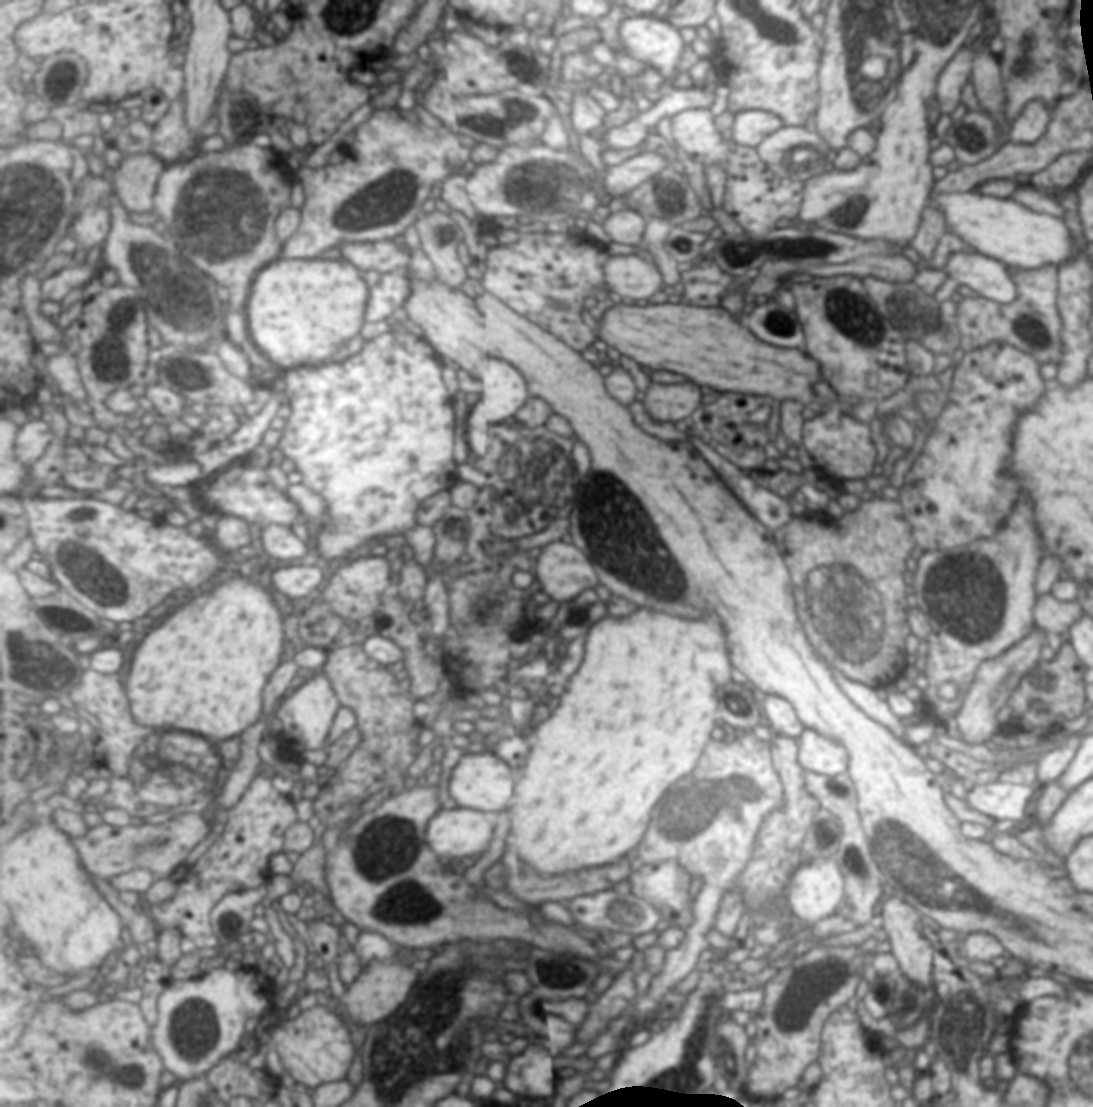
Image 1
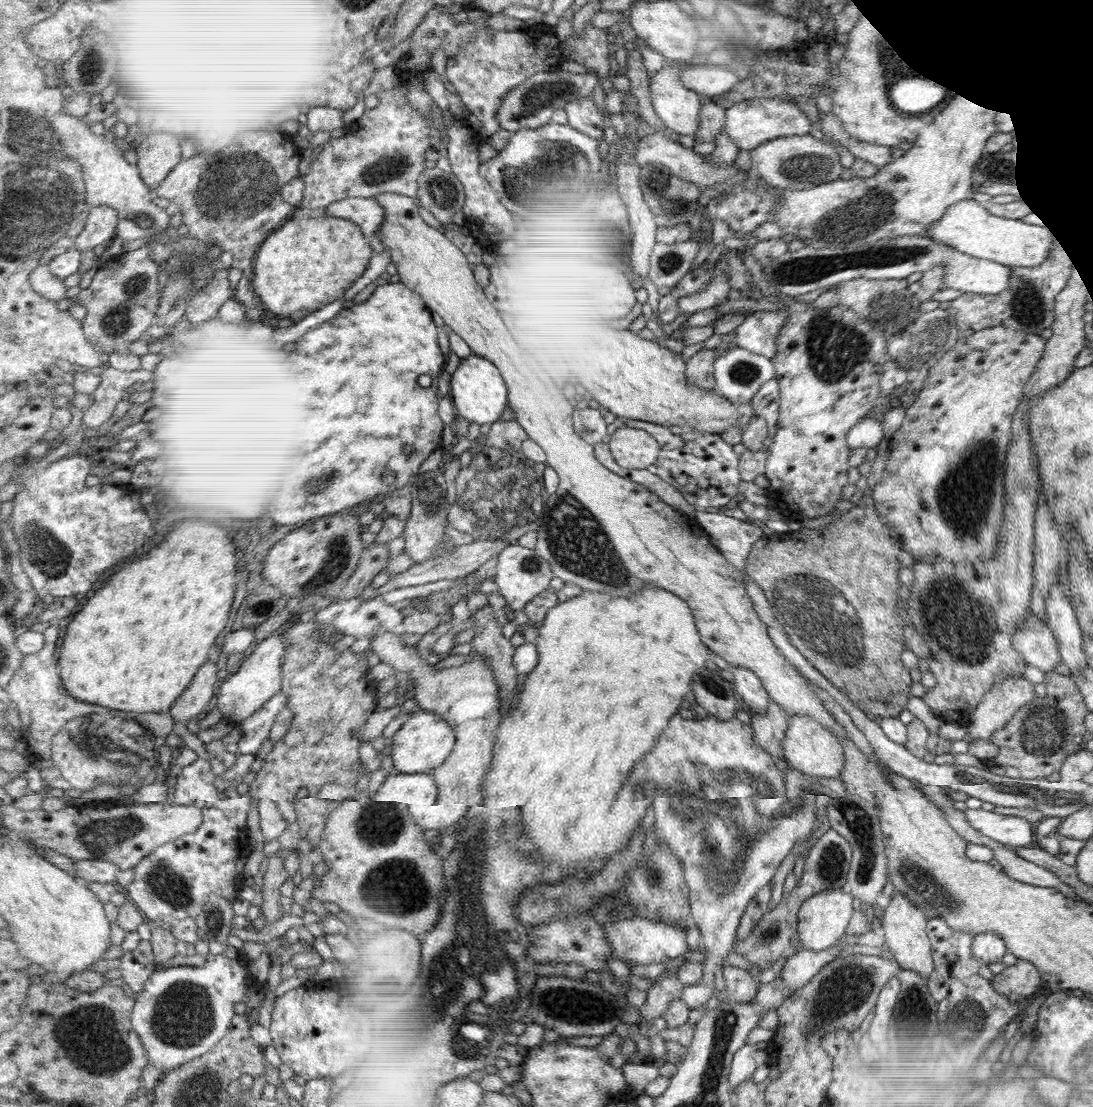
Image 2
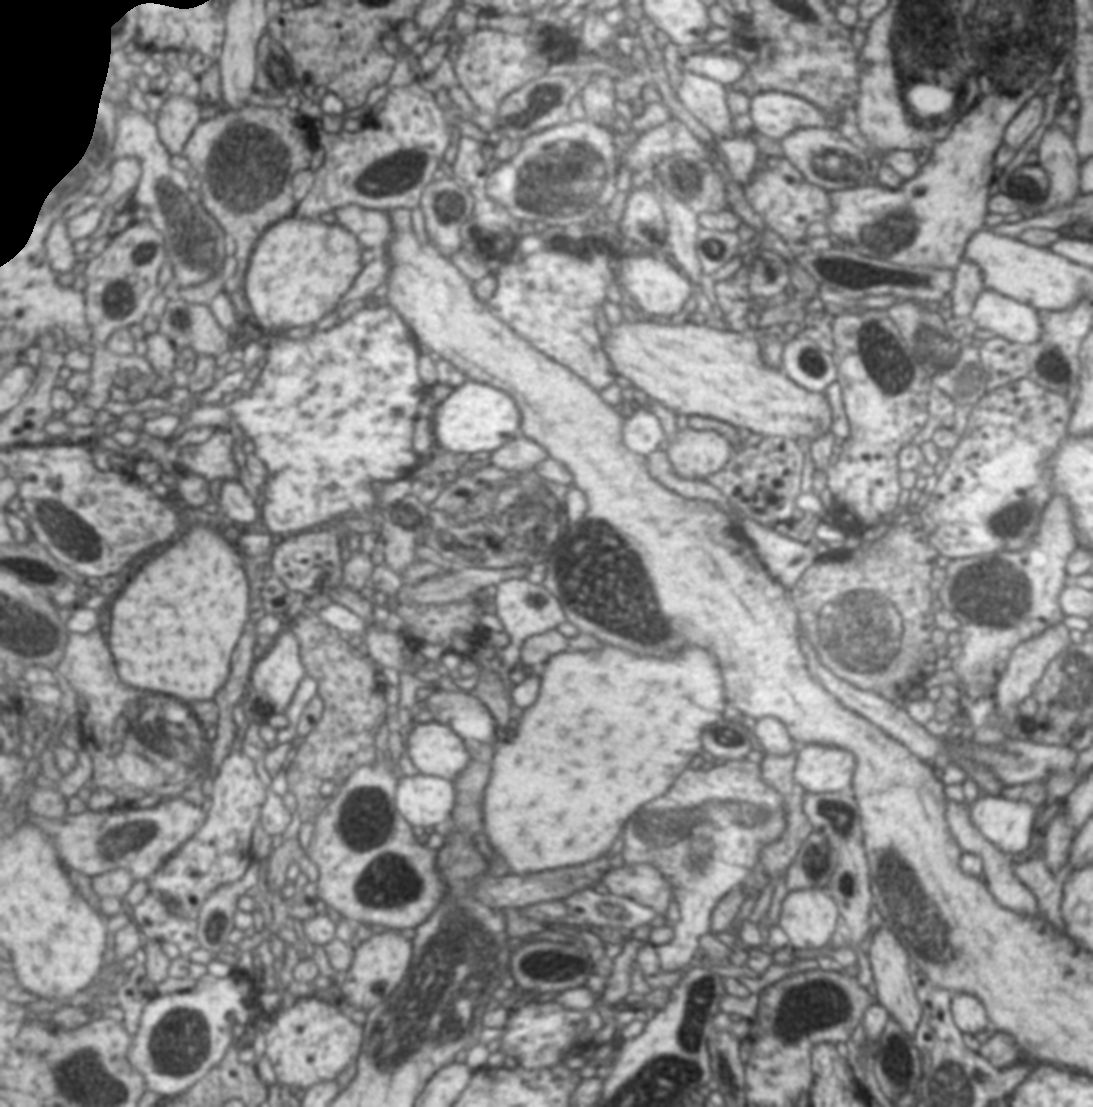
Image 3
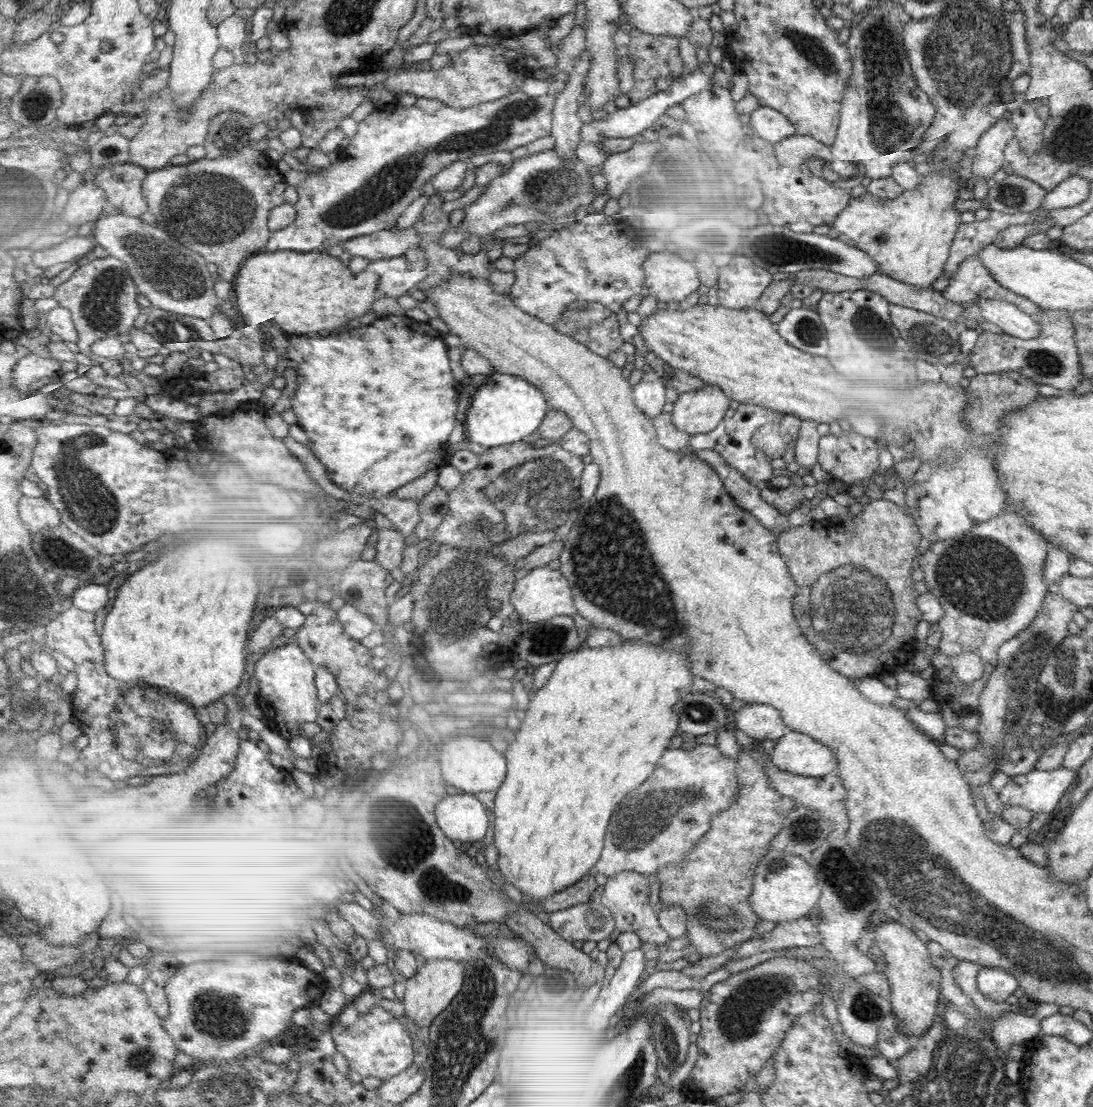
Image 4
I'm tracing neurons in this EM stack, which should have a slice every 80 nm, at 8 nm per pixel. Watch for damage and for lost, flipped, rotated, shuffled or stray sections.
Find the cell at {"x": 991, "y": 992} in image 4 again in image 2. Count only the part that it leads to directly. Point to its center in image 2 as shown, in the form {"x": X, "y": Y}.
{"x": 988, "y": 947}

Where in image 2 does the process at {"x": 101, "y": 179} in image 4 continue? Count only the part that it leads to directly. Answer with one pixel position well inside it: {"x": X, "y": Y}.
{"x": 159, "y": 155}

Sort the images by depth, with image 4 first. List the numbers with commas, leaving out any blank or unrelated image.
4, 1, 3, 2

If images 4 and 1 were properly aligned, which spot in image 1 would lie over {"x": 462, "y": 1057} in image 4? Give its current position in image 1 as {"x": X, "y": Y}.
{"x": 406, "y": 1070}

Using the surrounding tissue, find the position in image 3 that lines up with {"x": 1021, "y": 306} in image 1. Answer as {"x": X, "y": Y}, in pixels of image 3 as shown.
{"x": 1050, "y": 351}

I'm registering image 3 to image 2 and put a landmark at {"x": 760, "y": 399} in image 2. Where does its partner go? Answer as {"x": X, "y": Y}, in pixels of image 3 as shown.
{"x": 828, "y": 400}

